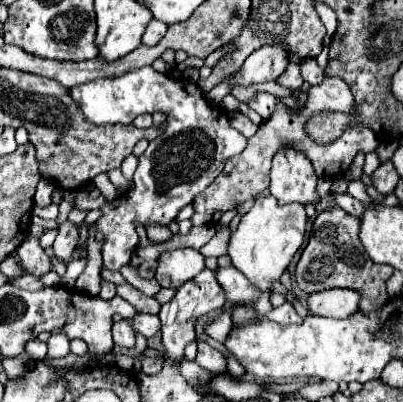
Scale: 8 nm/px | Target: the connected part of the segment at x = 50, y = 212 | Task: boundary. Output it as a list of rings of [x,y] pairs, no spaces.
[[[51,203],[49,206],[44,208],[39,208],[34,206],[32,209],[33,215],[36,215],[45,220],[56,220],[59,214],[58,205]]]

